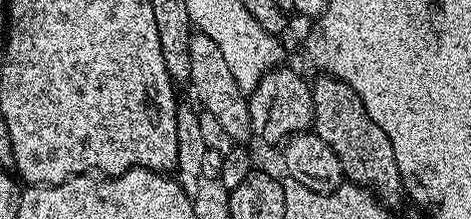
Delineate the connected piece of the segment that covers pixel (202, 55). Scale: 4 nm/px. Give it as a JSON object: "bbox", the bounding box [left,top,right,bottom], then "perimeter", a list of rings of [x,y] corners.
{"bbox":[190,32,254,144],"perimeter":[[[201,32],[193,33],[190,40],[190,89],[199,109],[215,116],[234,144],[248,144],[254,138],[246,92],[238,88],[238,80],[234,80],[226,59],[222,57],[222,50],[212,45],[208,35]]]}

